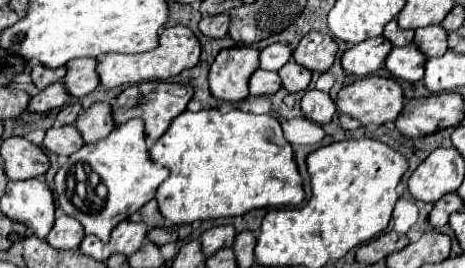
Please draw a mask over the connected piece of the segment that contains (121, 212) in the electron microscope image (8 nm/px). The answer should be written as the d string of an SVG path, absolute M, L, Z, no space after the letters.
M130 119L130 121L114 127L114 131L106 139L102 139L98 143L86 143L86 145L82 145L82 149L78 149L74 155L70 155L66 167L62 167L62 171L56 175L56 189L60 193L66 191L66 175L72 171L72 167L76 163L88 165L90 171L96 171L100 175L102 183L108 187L108 197L104 201L104 207L100 211L96 211L94 215L84 215L68 197L64 197L64 199L60 197L58 203L66 215L72 215L82 223L86 235L96 235L102 241L108 241L108 233L120 221L128 219L132 213L136 213L140 207L144 207L148 201L152 201L156 195L156 189L168 177L168 169L154 163L148 155L142 119Z

